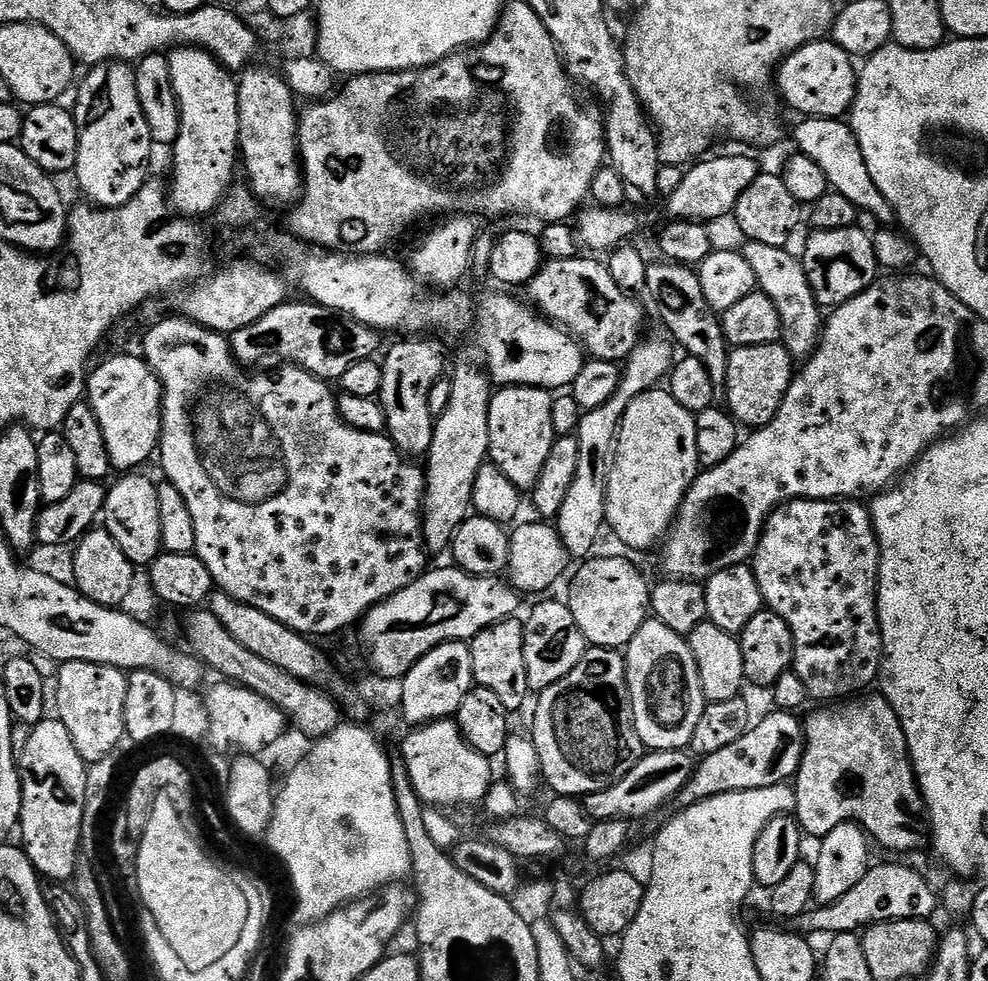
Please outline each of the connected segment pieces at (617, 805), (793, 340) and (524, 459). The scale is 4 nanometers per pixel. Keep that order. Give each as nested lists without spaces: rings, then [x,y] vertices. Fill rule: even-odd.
[[[687,751],[653,752],[639,757],[618,782],[614,782],[606,790],[592,792],[583,797],[582,803],[586,814],[594,822],[601,820],[627,820],[635,822],[643,816],[652,816],[663,804],[675,801],[680,791],[688,784],[694,771],[694,760]]]
[[[748,242],[742,251],[746,262],[750,262],[754,270],[757,289],[764,292],[778,310],[778,318],[782,322],[780,339],[784,349],[792,355],[793,361],[803,361],[815,352],[822,331],[822,308],[810,290],[803,259],[797,253],[795,256],[788,248],[762,246],[762,242]]]
[[[504,386],[491,393],[487,459],[524,494],[531,493],[538,482],[557,439],[552,421],[552,398],[553,393],[547,388],[523,386]]]

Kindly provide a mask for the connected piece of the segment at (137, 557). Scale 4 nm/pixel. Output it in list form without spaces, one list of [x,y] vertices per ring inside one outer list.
[[[124,474],[113,488],[107,489],[102,513],[103,527],[118,542],[118,550],[126,554],[133,566],[150,566],[162,555],[162,518],[160,517],[160,488],[152,485],[148,476]]]

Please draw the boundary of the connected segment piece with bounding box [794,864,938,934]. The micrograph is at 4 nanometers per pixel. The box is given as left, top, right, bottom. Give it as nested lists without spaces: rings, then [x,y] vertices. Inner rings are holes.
[[[880,864],[877,868],[876,865],[869,867],[862,882],[858,882],[858,886],[850,886],[842,898],[833,904],[813,907],[797,916],[794,924],[804,934],[859,933],[870,924],[885,924],[888,920],[928,920],[935,912],[938,912],[938,892],[928,885],[926,877],[904,864]]]

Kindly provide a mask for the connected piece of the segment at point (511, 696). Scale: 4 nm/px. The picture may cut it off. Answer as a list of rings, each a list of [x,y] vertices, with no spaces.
[[[509,618],[482,630],[470,641],[472,650],[472,678],[479,687],[490,690],[504,711],[515,714],[530,696],[526,678],[526,658],[524,657],[524,620]]]

